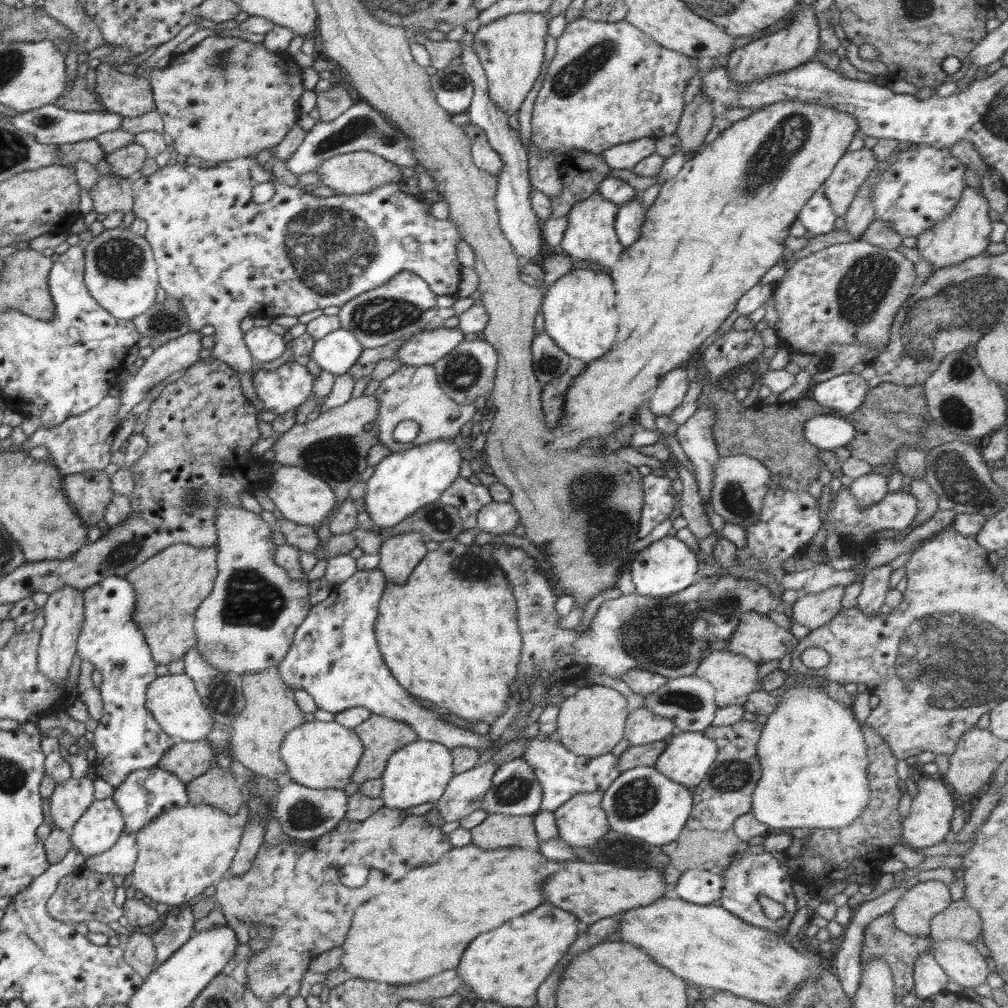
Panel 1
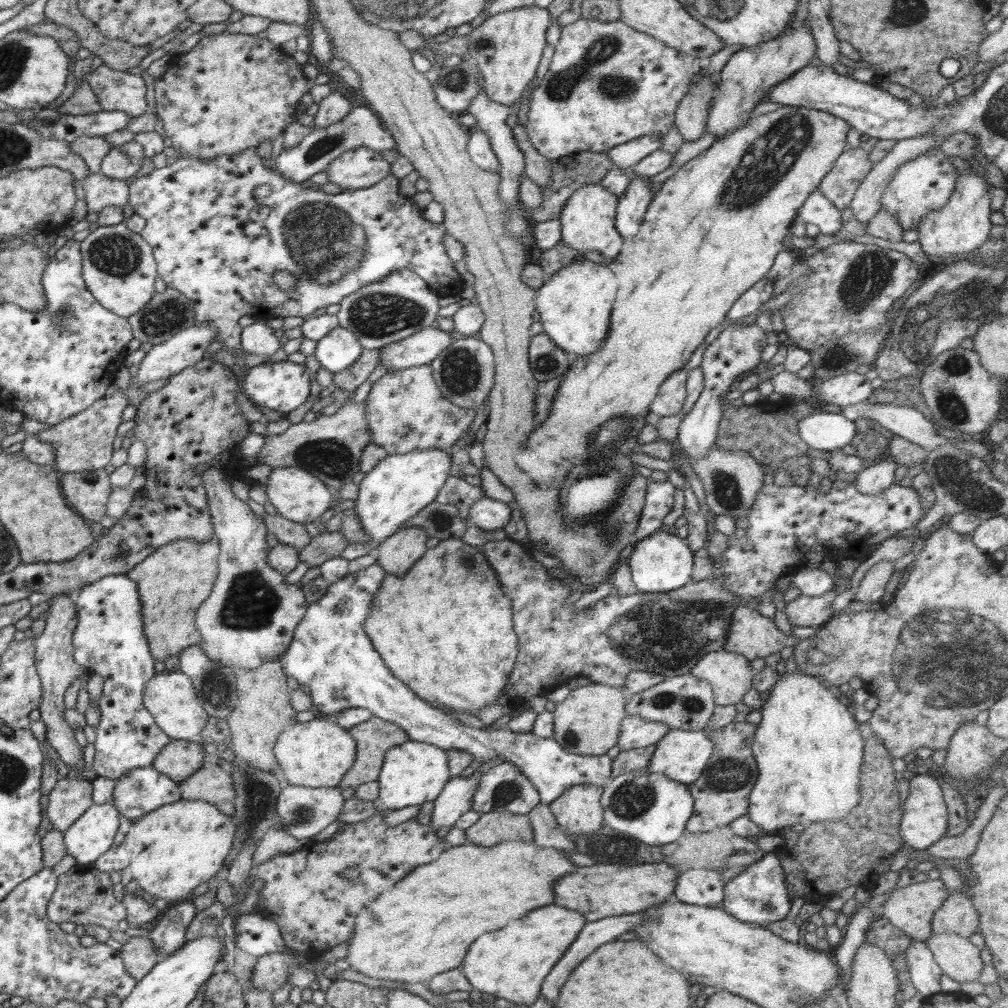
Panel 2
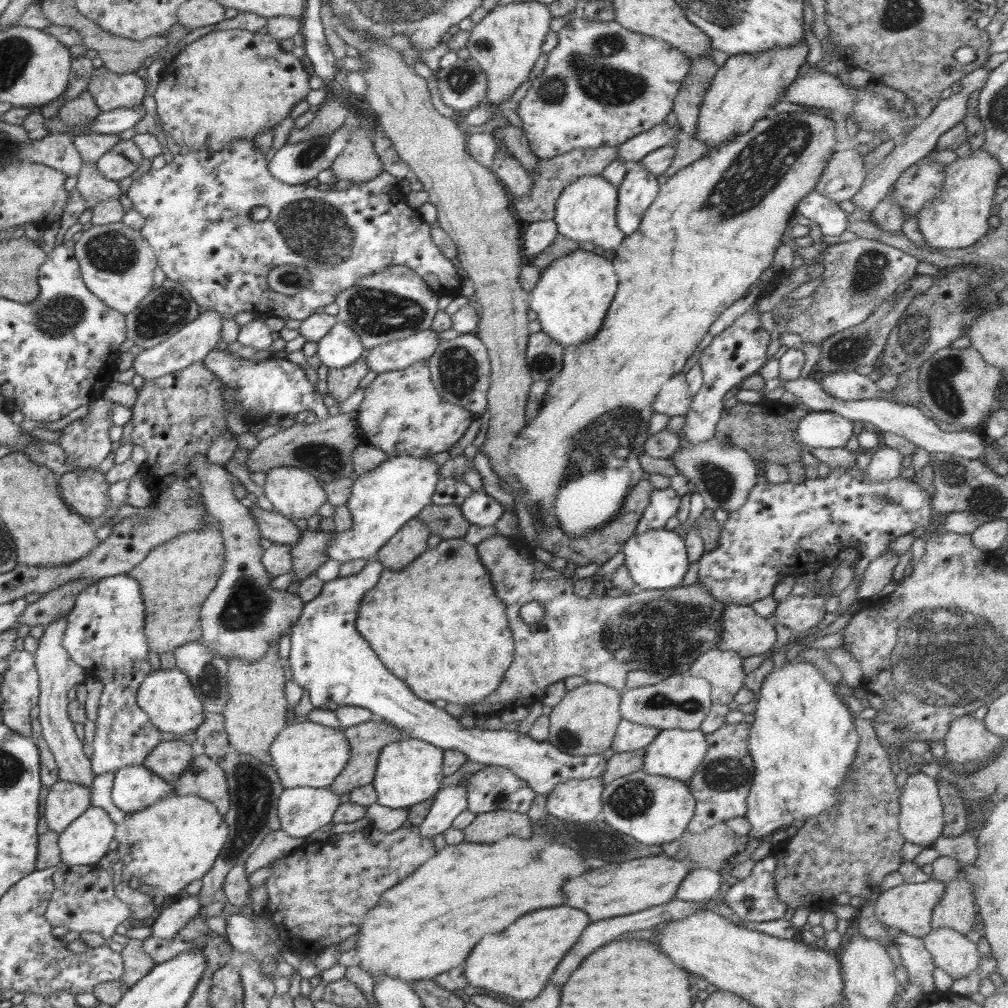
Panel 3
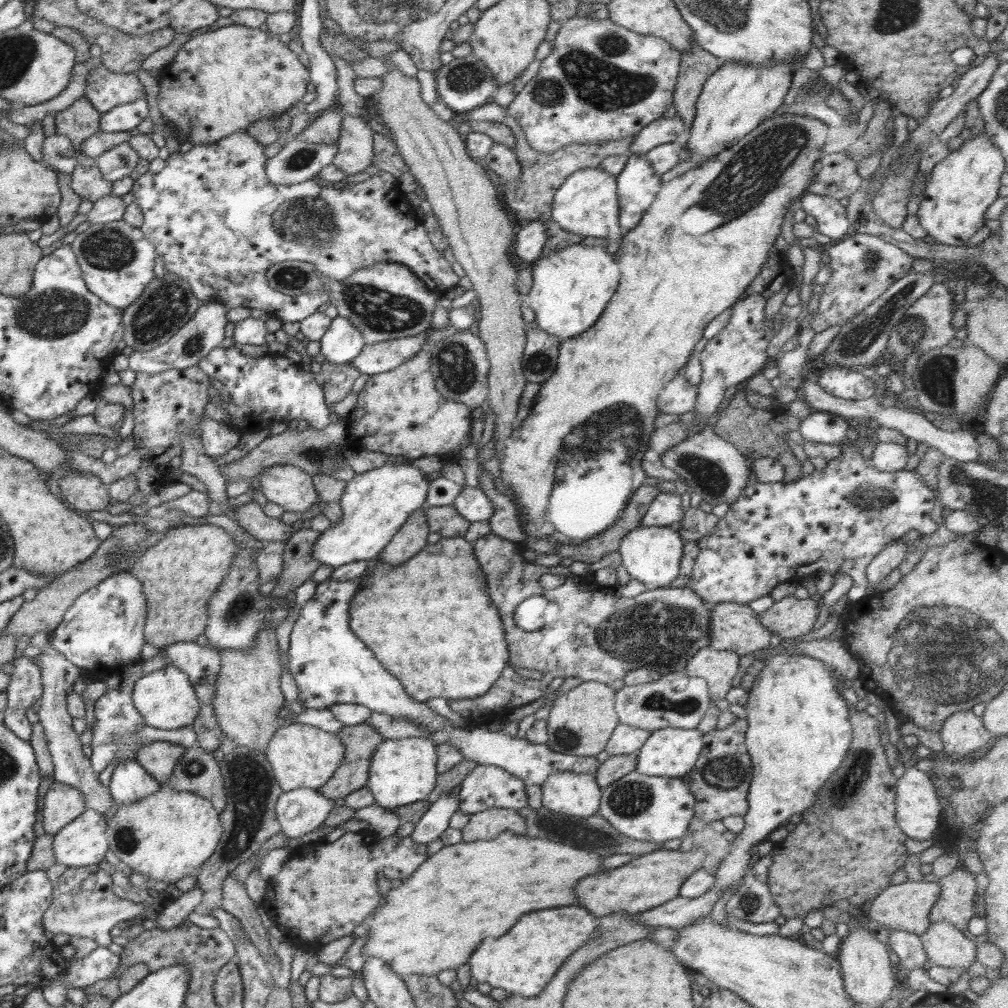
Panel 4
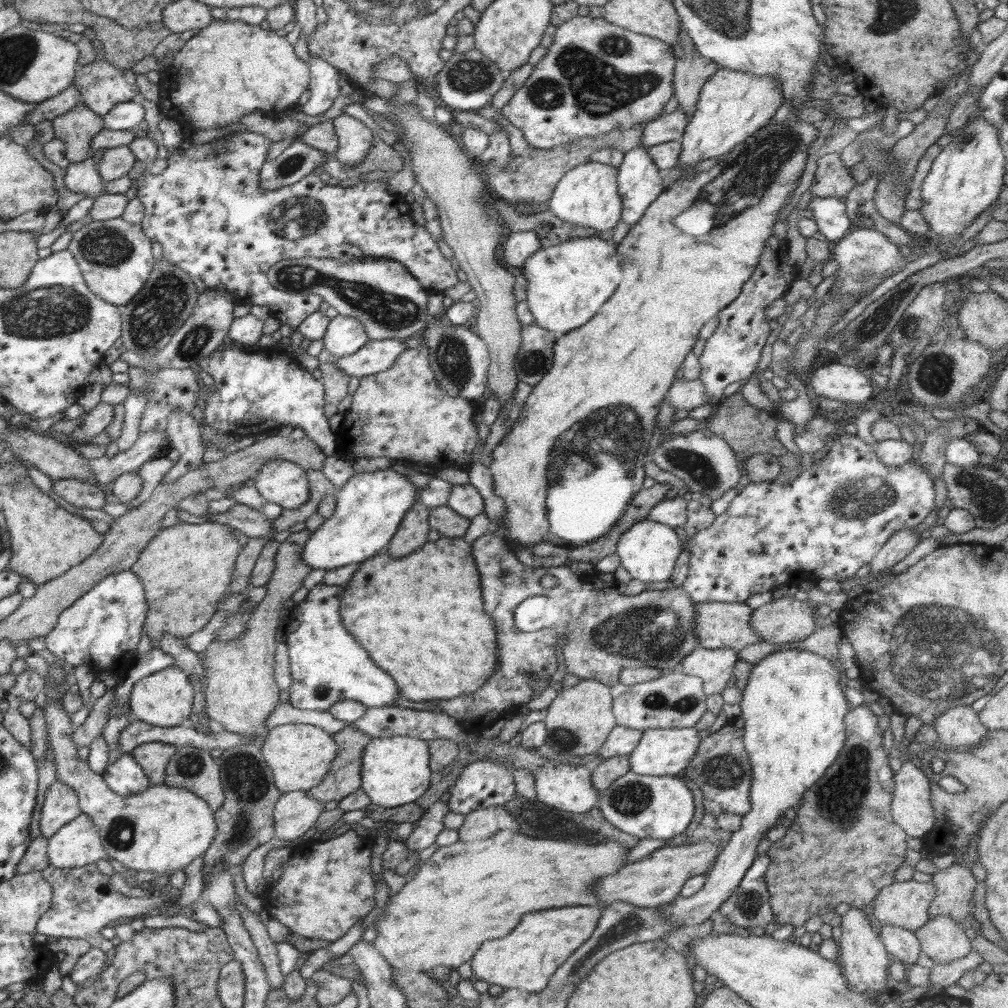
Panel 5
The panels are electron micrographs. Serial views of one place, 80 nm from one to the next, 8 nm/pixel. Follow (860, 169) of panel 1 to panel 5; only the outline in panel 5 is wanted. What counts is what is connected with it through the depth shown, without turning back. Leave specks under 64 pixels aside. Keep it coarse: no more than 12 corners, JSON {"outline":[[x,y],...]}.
{"outline":[[840,154],[817,160],[809,191],[843,200],[856,184]]}

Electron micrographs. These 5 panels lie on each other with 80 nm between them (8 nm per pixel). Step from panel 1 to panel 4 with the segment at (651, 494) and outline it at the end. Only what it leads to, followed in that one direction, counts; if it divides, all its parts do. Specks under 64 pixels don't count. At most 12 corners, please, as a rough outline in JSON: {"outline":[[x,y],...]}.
{"outline":[[660,492],[641,524],[670,527],[685,515],[680,495]]}

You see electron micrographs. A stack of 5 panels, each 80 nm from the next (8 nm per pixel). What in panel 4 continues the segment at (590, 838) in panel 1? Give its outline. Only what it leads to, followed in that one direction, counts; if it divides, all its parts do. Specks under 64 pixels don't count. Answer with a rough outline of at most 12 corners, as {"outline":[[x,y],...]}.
{"outline":[[556,771],[541,786],[543,807],[583,819],[599,812],[592,773]]}

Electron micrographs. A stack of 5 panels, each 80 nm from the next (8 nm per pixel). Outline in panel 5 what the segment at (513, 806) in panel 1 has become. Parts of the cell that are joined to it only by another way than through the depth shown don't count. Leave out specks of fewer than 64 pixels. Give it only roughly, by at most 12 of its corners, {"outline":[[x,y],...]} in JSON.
{"outline":[[478,760],[452,787],[451,812],[505,807],[518,794],[506,766]]}

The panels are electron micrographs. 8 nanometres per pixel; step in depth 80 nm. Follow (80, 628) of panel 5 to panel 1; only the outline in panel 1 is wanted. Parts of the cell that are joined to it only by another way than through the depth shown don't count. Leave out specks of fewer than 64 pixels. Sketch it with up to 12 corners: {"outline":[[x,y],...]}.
{"outline":[[125,577],[83,589],[82,661],[100,671],[98,778],[116,788],[182,740],[145,706],[157,664]]}

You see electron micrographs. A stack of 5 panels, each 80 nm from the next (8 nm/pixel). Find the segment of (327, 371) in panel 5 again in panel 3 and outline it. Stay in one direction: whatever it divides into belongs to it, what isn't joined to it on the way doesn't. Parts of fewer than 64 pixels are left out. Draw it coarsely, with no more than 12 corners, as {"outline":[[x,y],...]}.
{"outline":[[367,353],[346,368],[328,367],[327,396],[341,403],[371,371]]}

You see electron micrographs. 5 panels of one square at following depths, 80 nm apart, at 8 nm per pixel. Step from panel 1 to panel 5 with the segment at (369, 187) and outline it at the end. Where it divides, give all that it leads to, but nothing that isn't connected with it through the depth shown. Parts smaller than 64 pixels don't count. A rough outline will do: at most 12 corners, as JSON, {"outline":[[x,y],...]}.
{"outline":[[344,112],[331,121],[339,142],[334,158],[362,162],[373,130]]}

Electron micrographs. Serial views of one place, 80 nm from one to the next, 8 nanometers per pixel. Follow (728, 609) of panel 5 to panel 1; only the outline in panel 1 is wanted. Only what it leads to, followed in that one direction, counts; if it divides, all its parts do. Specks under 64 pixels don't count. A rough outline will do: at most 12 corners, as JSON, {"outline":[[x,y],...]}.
{"outline":[[744,612],[726,649],[781,660],[800,638],[767,614]]}

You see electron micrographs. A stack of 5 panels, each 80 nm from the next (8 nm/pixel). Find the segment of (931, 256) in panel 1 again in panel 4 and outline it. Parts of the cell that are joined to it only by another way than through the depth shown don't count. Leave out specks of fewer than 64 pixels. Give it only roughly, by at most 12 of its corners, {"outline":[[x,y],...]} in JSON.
{"outline":[[985,131],[929,174],[917,217],[964,245],[999,198],[1006,161]]}

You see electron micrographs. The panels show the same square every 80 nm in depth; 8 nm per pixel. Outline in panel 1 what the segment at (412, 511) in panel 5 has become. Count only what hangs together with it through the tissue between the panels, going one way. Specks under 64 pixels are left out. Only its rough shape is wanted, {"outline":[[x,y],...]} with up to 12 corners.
{"outline":[[424,536],[384,539],[379,565],[386,581],[404,584],[427,553]]}

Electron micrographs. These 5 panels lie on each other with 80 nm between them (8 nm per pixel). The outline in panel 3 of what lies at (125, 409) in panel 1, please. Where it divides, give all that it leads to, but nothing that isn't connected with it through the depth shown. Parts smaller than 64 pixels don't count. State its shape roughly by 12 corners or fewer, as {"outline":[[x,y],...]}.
{"outline":[[202,311],[131,367],[153,379],[203,361],[221,342],[220,314]]}

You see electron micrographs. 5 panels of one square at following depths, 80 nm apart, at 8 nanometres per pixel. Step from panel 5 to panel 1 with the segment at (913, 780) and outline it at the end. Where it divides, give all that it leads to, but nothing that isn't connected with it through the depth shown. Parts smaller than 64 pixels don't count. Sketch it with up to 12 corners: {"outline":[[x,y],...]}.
{"outline":[[915,778],[901,822],[915,850],[946,839],[956,810],[943,780]]}

